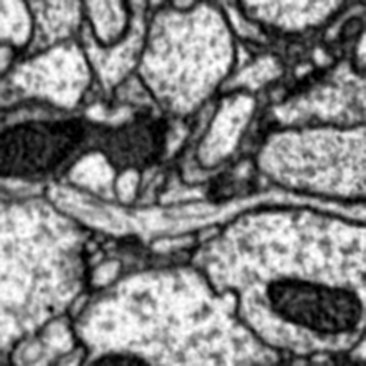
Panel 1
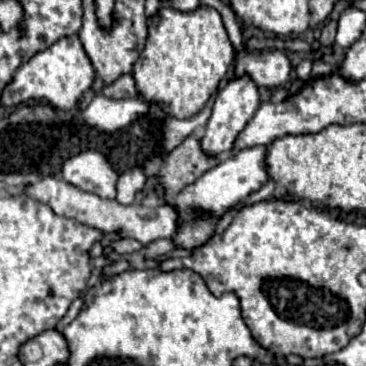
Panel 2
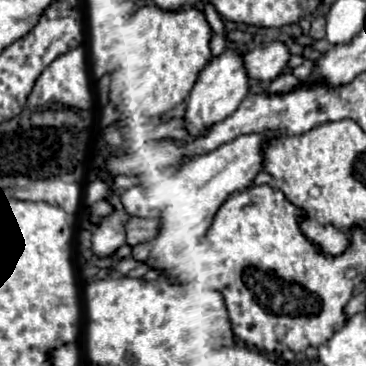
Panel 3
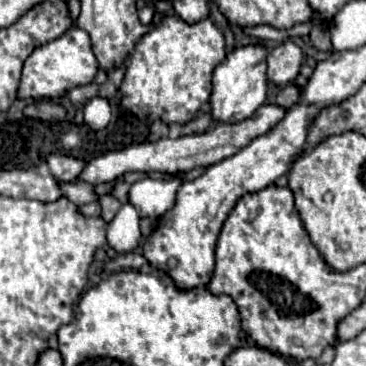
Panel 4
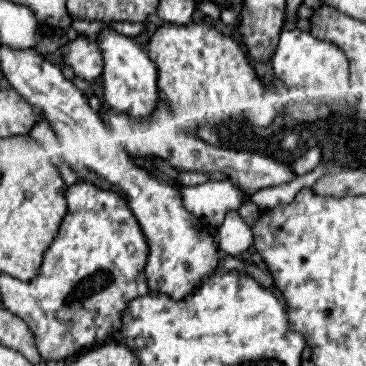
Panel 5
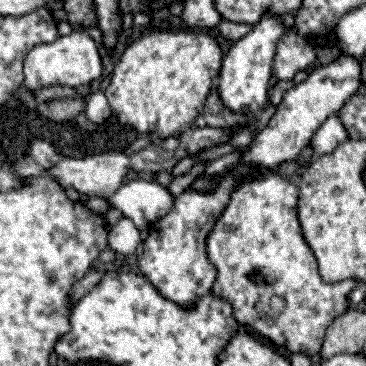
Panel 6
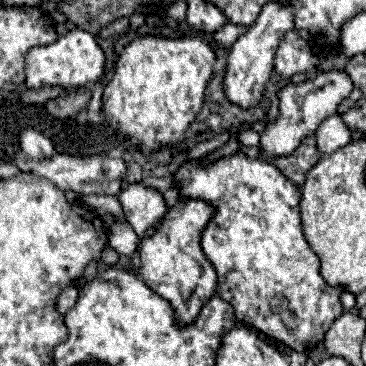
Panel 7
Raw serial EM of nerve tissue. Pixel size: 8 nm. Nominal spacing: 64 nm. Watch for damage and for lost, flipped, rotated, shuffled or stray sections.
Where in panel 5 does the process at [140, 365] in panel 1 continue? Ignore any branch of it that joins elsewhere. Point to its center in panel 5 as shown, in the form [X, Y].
[224, 355]

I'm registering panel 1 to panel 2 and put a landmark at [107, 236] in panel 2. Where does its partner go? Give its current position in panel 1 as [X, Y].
[107, 236]

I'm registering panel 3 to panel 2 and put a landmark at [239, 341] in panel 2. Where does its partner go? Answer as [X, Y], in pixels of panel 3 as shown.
[220, 336]

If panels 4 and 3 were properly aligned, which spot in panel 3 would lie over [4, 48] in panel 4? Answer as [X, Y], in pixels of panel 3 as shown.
[24, 54]

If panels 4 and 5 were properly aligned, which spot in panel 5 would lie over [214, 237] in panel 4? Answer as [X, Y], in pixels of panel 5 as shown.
[145, 238]

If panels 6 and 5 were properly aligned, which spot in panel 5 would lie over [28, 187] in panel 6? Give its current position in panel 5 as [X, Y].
[331, 188]

